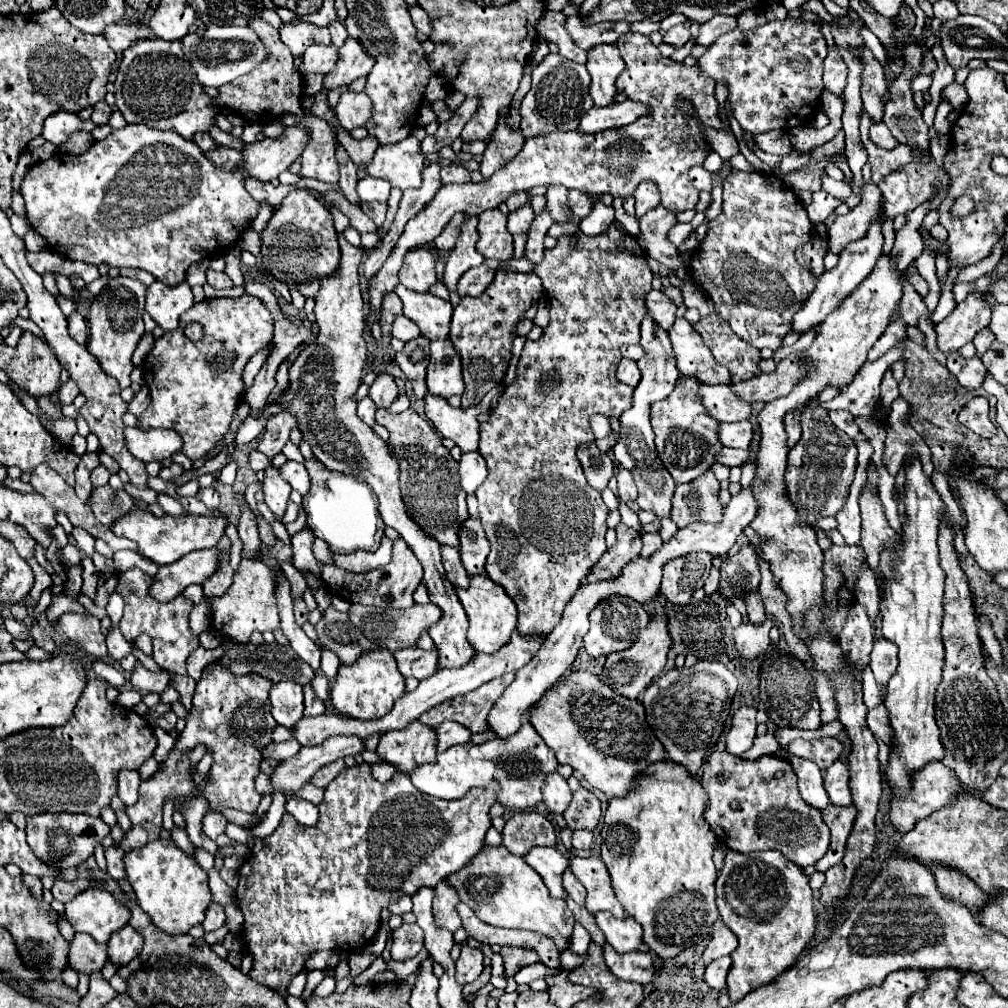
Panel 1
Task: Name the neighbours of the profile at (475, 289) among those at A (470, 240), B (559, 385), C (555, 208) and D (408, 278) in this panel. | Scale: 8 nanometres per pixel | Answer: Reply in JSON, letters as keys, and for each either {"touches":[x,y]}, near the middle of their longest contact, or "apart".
{"A":{"touches":[464,273]},"B":"apart","C":"apart","D":"apart"}

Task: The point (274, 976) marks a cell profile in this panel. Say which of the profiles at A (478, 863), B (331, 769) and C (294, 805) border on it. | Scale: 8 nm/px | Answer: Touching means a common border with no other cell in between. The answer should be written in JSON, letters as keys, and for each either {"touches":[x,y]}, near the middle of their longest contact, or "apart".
{"A":{"touches":[468,862]},"B":{"touches":[336,776]},"C":{"touches":[301,823]}}

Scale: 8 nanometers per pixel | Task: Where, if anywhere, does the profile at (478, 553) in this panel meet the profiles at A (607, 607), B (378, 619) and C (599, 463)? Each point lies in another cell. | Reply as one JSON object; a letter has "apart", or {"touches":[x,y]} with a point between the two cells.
{"A":"apart","B":"apart","C":"apart"}

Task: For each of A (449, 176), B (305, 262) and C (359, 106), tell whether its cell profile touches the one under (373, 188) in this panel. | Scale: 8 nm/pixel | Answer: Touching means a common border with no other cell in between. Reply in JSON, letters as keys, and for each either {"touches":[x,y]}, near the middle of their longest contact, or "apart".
{"A":"apart","B":"apart","C":"apart"}

